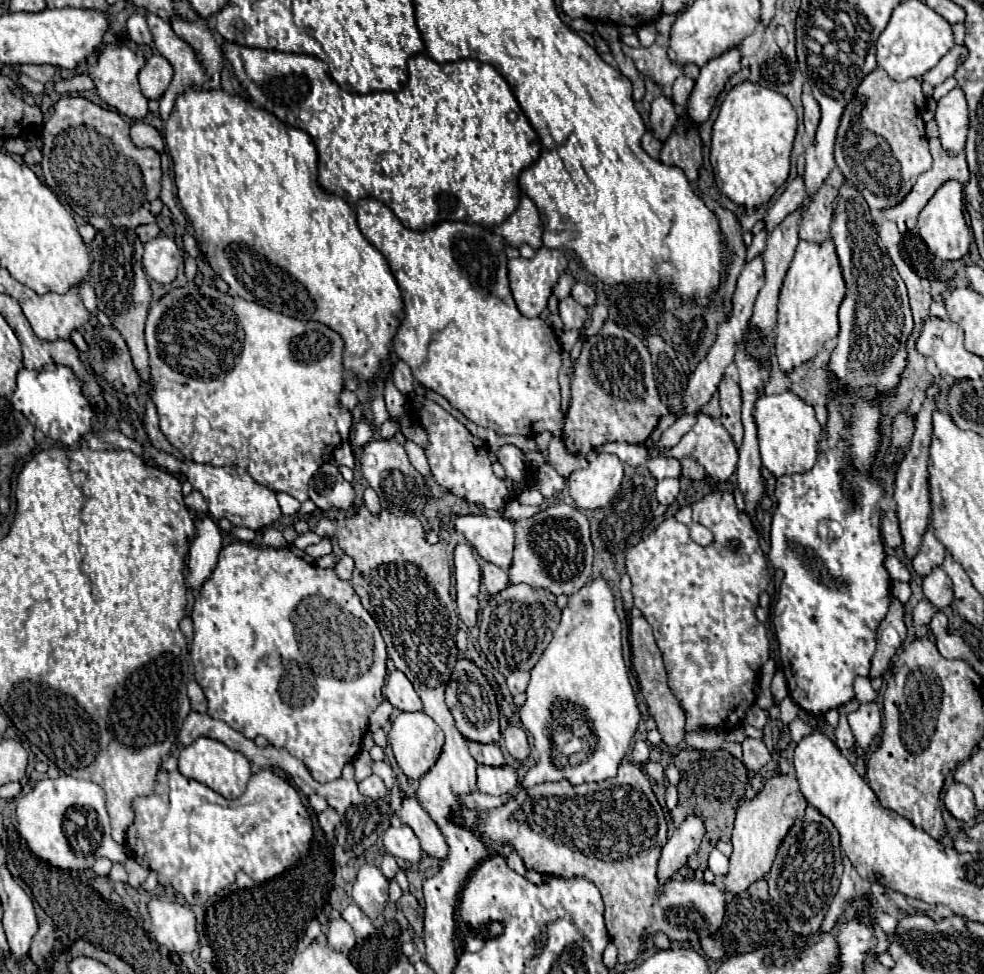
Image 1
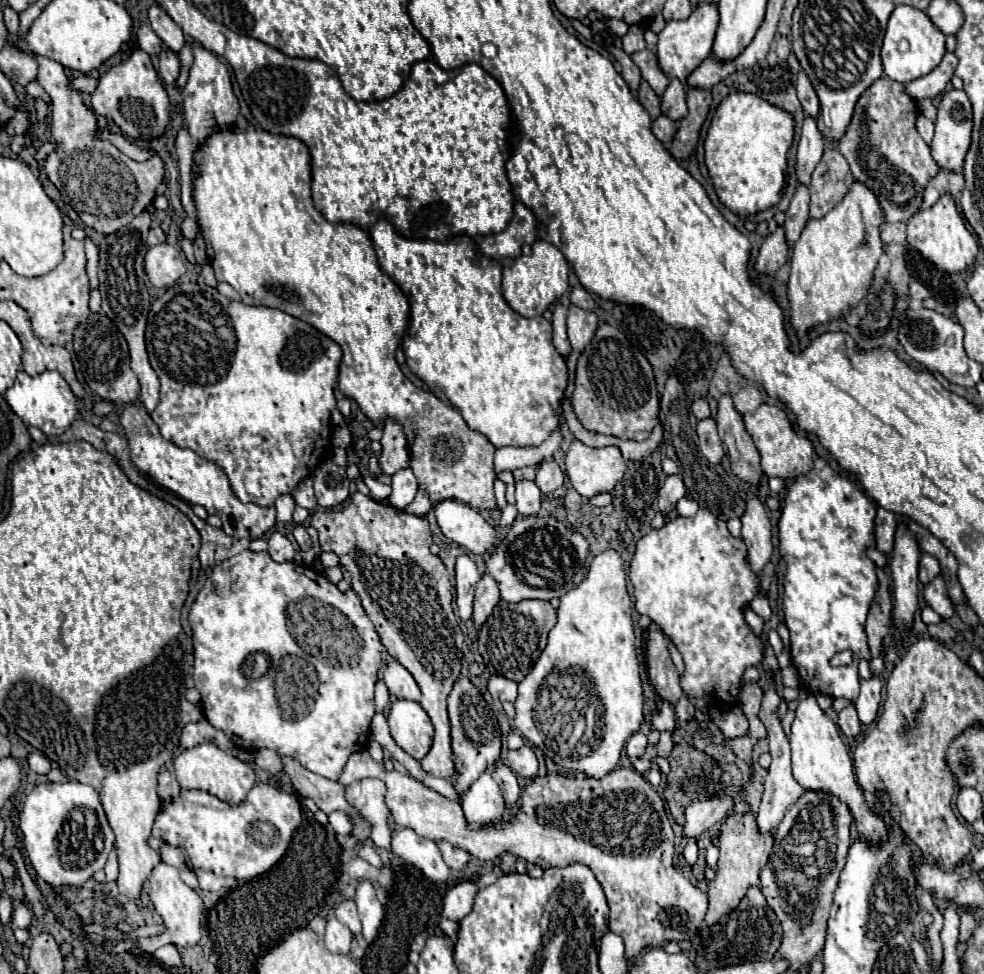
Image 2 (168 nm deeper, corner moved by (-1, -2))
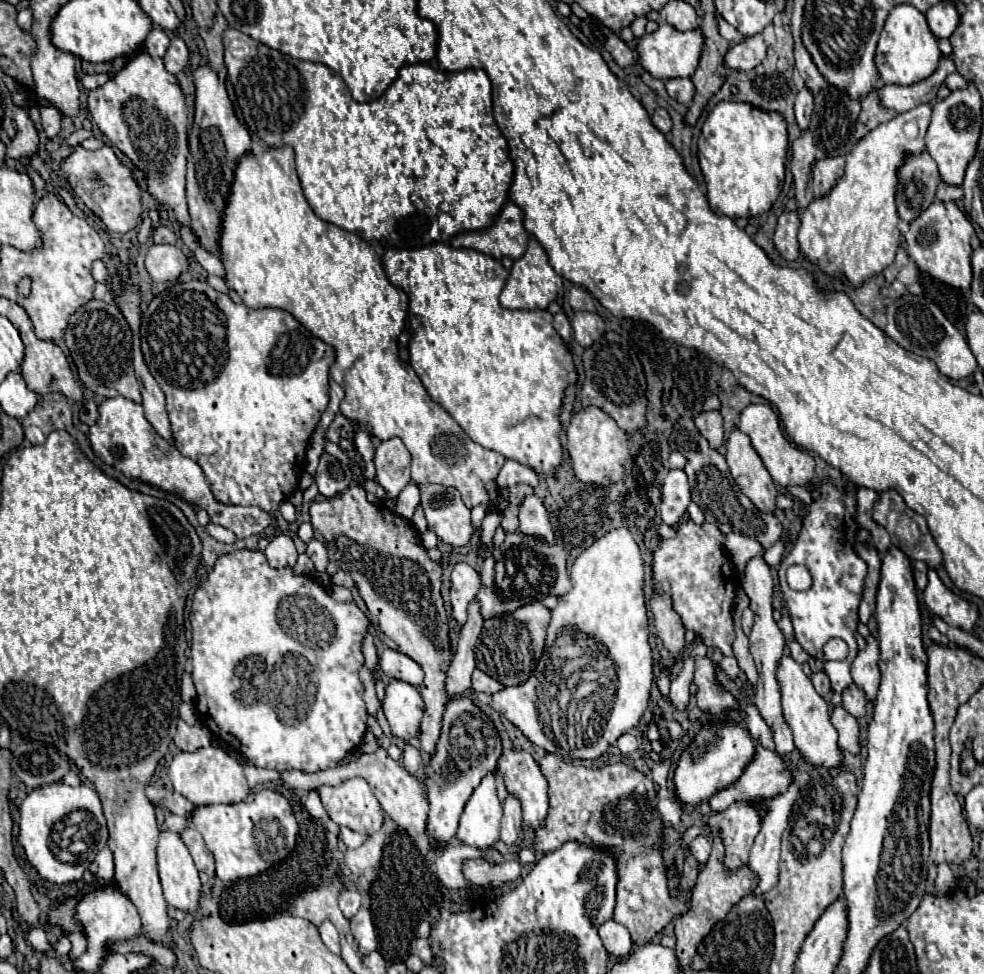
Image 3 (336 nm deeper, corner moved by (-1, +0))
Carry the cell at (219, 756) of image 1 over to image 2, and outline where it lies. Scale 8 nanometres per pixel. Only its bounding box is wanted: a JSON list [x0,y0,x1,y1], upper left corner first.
[174,743,256,805]

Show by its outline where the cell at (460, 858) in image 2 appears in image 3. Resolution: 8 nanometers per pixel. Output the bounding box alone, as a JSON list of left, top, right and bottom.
[464,857,522,887]

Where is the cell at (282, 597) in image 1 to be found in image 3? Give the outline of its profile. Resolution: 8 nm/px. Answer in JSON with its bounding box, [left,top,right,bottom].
[190,549,368,773]

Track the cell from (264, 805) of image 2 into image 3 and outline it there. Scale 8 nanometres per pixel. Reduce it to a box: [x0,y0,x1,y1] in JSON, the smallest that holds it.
[192,789,298,881]

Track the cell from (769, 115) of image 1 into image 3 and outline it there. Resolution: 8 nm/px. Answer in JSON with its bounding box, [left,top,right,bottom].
[698,101,788,219]

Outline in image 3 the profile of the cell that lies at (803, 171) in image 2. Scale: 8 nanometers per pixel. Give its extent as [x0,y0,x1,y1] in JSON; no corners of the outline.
[794,87,814,131]

